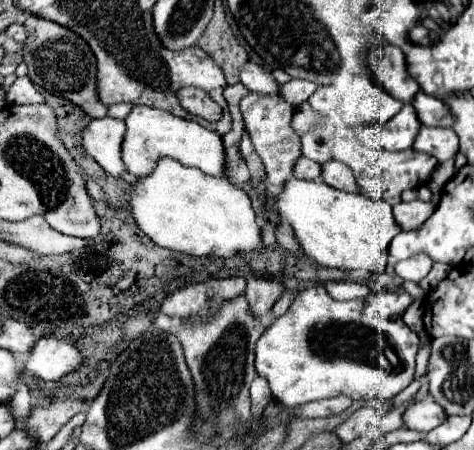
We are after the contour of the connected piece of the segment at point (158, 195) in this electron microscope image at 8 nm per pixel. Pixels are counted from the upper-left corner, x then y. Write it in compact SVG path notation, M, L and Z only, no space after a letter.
M164 157L156 169L132 185L130 205L136 225L160 247L192 257L234 257L256 251L262 229L256 223L250 197L224 177L212 177L196 167L186 167Z

